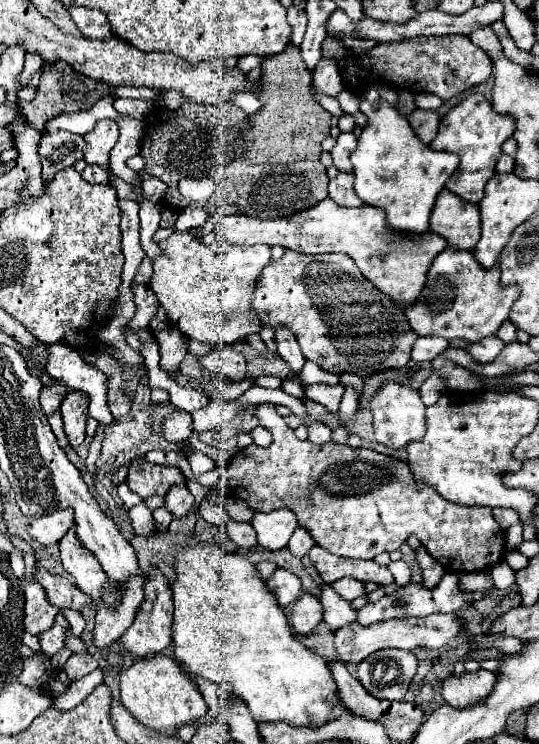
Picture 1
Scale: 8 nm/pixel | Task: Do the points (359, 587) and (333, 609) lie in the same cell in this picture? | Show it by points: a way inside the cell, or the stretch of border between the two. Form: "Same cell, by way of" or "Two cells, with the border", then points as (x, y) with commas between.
Two cells, with the border (332, 584), (332, 586), (336, 589), (336, 592), (340, 594), (340, 596), (343, 599), (352, 602)

